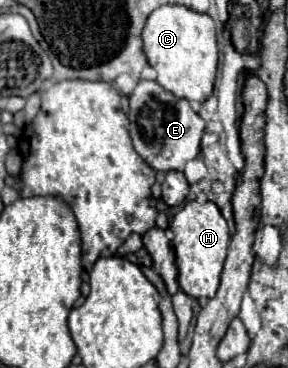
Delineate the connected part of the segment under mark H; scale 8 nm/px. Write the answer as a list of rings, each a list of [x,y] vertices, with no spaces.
[[[197,200],[187,202],[171,220],[171,232],[175,234],[173,246],[177,256],[177,268],[181,276],[181,290],[197,300],[209,300],[219,288],[219,276],[227,258],[231,234],[229,224],[223,218],[215,202],[199,204]]]

